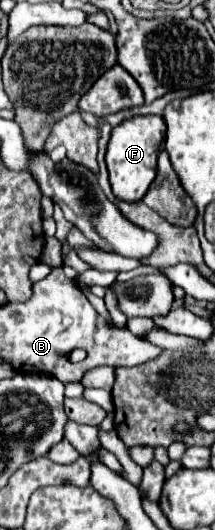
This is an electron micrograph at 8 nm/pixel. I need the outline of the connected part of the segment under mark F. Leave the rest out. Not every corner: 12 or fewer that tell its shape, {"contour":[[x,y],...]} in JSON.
{"contour":[[162,116],[114,128],[106,152],[112,192],[144,200],[164,150]]}

